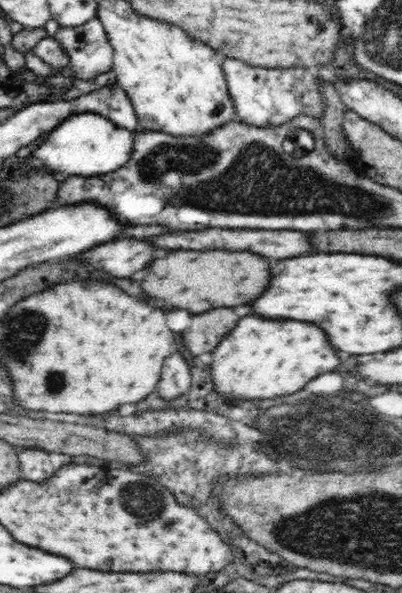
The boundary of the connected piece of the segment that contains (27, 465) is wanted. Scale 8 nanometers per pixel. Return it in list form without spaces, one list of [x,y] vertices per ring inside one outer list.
[[[22,448],[17,452],[22,479],[44,482],[55,476],[54,466],[50,463],[49,452],[40,448]]]

